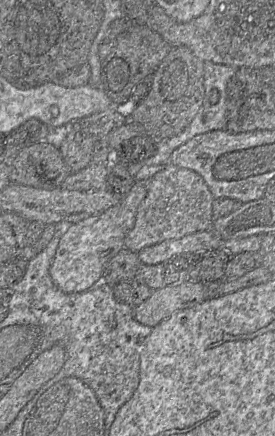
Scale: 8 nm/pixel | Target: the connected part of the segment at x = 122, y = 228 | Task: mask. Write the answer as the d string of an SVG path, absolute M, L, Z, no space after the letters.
M136 182L121 197L121 201L108 210L64 227L64 234L53 259L50 276L56 287L67 294L90 290L103 280L108 262L125 248L125 240L133 229L138 208L147 195L147 182Z

